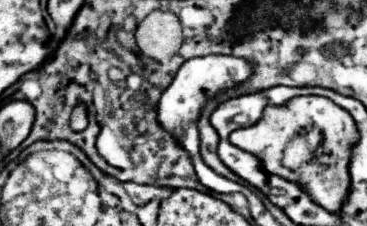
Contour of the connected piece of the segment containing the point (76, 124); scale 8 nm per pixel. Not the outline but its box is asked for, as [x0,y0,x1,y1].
[70,103,88,132]

